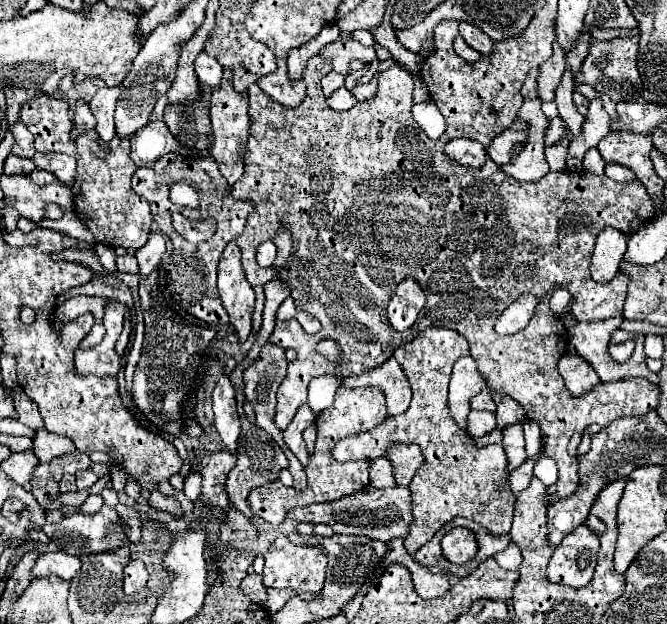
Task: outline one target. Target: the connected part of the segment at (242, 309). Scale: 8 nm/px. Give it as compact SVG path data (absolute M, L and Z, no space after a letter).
M229 242L219 260L217 290L221 302L229 314L229 324L235 328L239 342L245 342L251 334L251 314L255 304L255 292L245 280L241 266L241 250L235 242Z

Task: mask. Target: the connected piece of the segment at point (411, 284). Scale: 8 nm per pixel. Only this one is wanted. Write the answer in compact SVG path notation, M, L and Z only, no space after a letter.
M403 280L387 306L387 318L395 330L407 330L415 324L421 308L425 306L425 294L415 280Z

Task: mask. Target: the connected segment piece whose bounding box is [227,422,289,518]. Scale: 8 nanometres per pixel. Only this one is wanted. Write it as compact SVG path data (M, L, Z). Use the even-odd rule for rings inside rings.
M243 422L243 428L241 428L241 436L239 436L239 448L237 448L237 466L229 472L229 478L227 478L227 494L229 494L229 500L233 502L233 506L243 512L247 518L253 516L253 510L249 508L249 502L247 502L247 496L253 488L259 488L259 486L265 486L269 482L275 482L281 474L283 468L287 468L289 462L283 454L283 450L277 446L277 442L263 430L259 430L255 424L251 422Z

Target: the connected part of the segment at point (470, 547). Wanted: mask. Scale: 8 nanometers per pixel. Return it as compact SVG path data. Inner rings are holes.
M453 528L443 538L443 554L453 564L465 564L477 552L477 542L471 530Z

